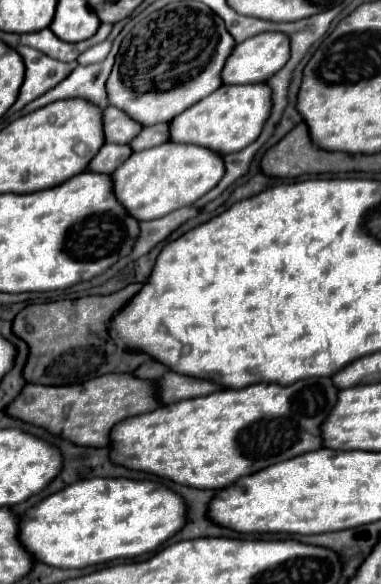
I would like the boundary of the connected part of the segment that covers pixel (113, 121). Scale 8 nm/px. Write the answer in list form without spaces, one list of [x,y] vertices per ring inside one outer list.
[[[108,106],[104,110],[104,136],[106,142],[132,142],[144,126],[134,122],[126,112]]]

